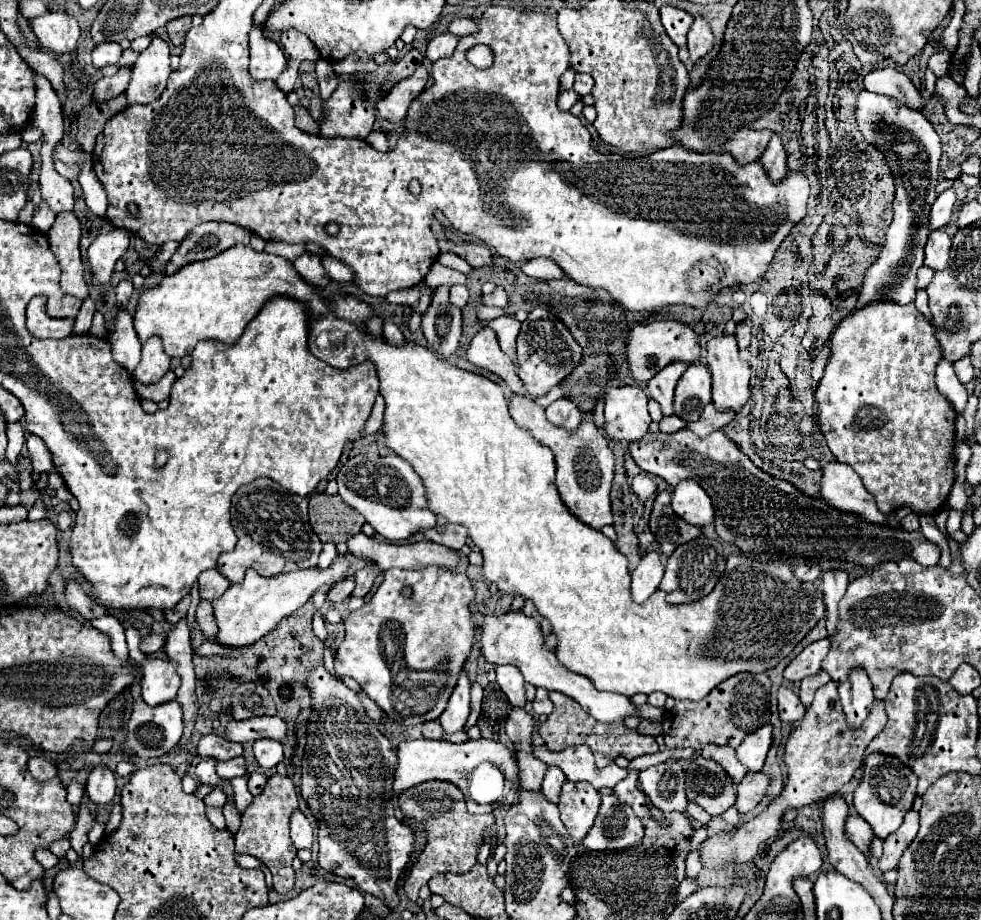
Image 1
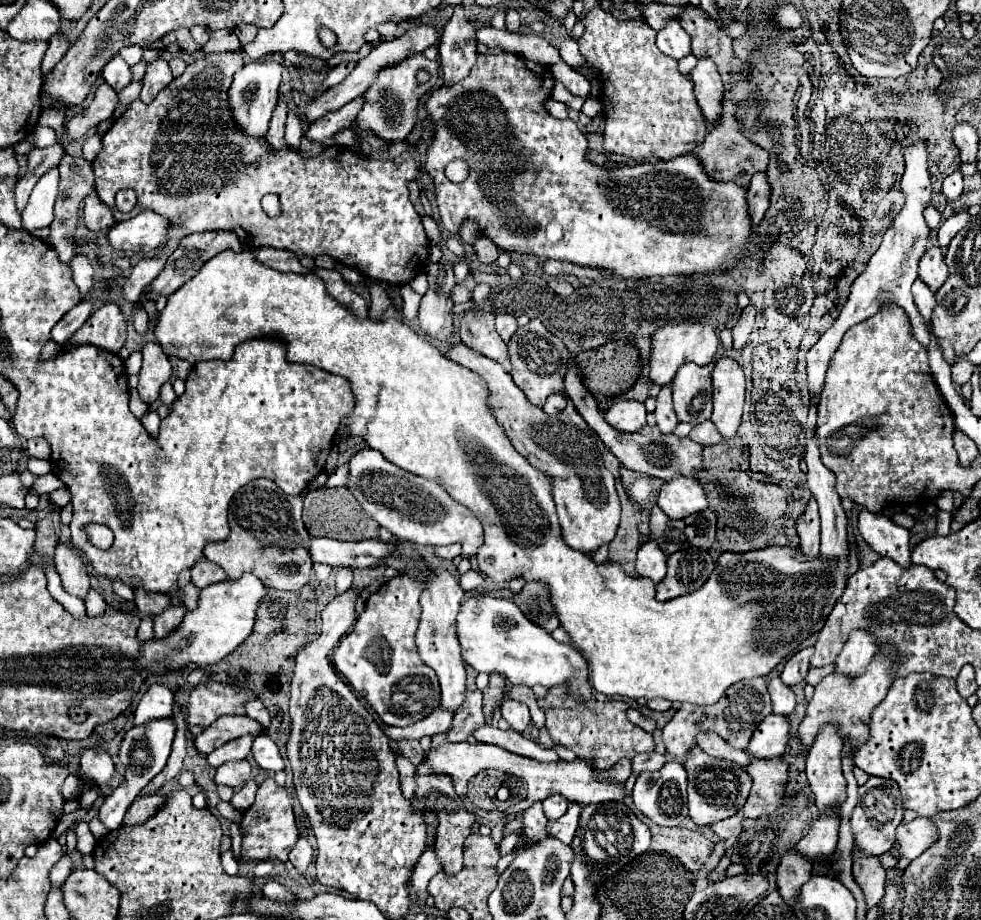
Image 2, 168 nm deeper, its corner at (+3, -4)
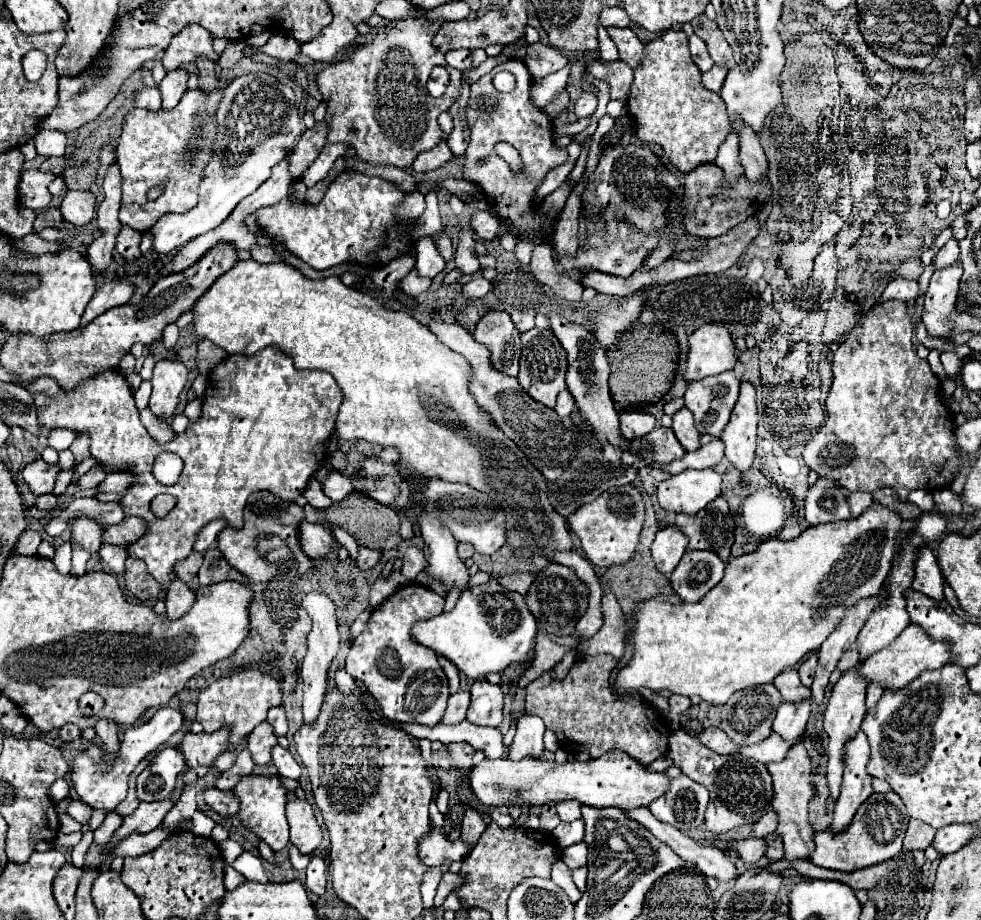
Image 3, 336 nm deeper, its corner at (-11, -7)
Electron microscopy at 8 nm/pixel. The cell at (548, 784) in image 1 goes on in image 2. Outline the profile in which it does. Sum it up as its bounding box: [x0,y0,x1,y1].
[543,795,567,819]

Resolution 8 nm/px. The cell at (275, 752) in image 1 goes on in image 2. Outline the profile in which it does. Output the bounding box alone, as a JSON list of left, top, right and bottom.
[253,735,285,771]

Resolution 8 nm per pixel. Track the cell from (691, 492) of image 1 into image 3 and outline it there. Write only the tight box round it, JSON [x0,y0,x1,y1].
[657,468,721,516]

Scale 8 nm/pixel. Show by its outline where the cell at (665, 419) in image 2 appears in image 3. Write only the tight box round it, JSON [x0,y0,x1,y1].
[673,408,699,452]

